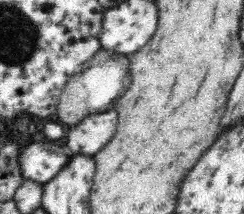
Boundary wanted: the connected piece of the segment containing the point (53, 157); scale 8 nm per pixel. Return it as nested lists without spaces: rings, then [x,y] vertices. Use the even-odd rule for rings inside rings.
[[[51,140],[21,147],[19,151],[24,178],[43,184],[59,175],[72,156]]]

